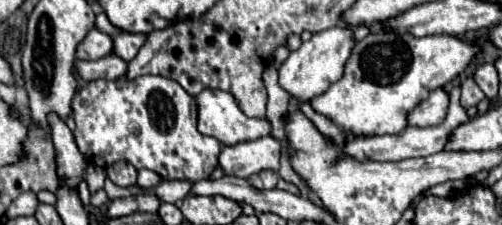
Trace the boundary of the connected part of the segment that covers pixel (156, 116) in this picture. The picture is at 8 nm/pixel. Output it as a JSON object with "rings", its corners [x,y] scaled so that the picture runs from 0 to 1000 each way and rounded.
{"rings":[[[285,333],[273,351],[241,342],[233,360],[177,360],[161,387],[145,440],[145,520],[149,520],[149,636],[169,689],[173,716],[217,742],[229,716],[257,716],[269,751],[301,751],[321,778],[329,804],[400,804],[416,796],[432,742],[440,636],[428,609],[400,600],[392,573],[392,449],[376,422],[353,360],[337,342]]]}

